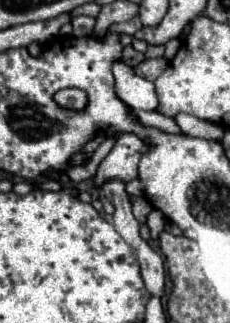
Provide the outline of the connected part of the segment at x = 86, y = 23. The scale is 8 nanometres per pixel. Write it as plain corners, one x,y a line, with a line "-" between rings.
74,16
72,18
72,26
74,26
74,36
80,38
80,36
90,36
92,30
94,30
94,24
96,20
92,16

